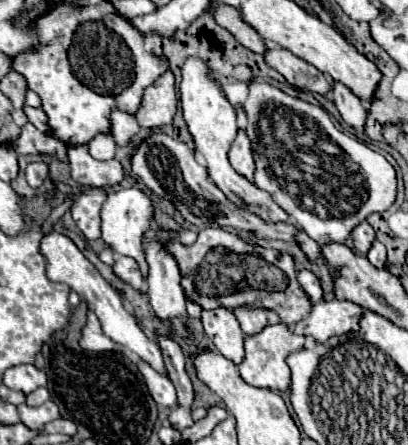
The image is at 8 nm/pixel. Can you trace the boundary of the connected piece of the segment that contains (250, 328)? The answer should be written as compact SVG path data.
M239 308L239 310L235 310L235 318L239 320L241 330L243 330L247 336L255 336L255 334L259 334L265 326L279 322L279 316L277 316L277 314L271 314L271 310L251 310L251 312L249 312L247 308Z

